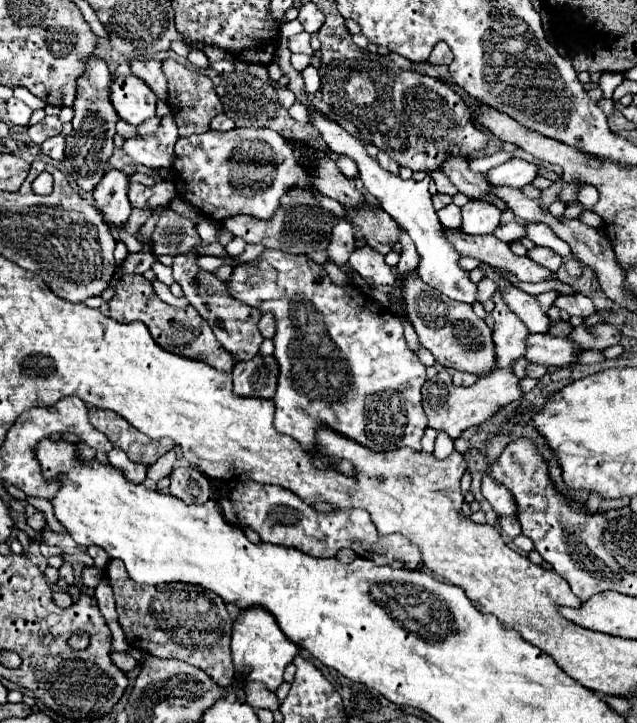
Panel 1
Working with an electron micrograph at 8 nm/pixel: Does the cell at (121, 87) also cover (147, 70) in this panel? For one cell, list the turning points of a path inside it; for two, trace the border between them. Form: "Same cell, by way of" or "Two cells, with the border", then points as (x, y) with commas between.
Two cells, with the border (132, 73), (141, 78), (159, 100)

